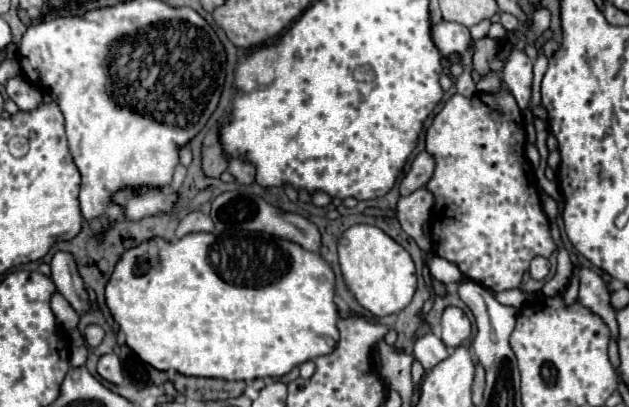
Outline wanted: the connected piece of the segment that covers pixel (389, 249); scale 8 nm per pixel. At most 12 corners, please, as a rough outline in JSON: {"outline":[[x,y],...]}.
{"outline":[[378,226],[338,240],[342,276],[374,316],[416,290],[410,254]]}

